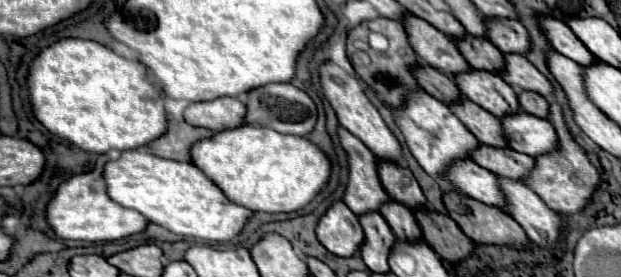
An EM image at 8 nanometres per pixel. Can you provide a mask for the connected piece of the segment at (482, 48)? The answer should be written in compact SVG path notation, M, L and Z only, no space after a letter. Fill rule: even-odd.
M467 33L467 39L463 41L451 41L457 43L459 51L463 51L463 57L467 59L467 63L471 63L471 67L485 69L491 73L503 69L503 53L497 47L493 47L487 39L477 39L475 35Z

